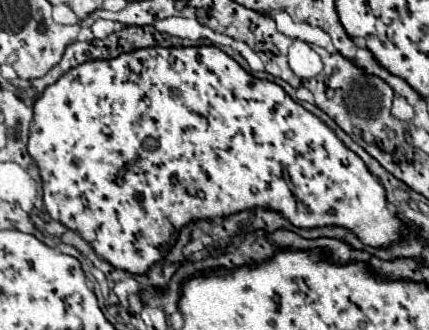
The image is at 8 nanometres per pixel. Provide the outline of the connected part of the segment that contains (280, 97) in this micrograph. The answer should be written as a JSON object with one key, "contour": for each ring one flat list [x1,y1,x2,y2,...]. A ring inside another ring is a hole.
{"contour":[[145,47,129,53,121,53,115,59,97,59,81,63,69,69,59,81,49,85,35,103,35,117,29,131,29,155,35,159,41,181,43,181,43,203,47,213,63,223,67,229,79,231,85,241,91,243,95,253,109,261,117,269,129,273,145,273,153,263,163,259,177,239,177,231,193,219,215,219,227,217,249,207,269,207,281,211,295,227,321,227,321,225,343,225,357,233,357,237,371,247,387,247,409,229,401,219,387,209,385,189,375,179,365,163,347,149,341,139,313,113,295,103,277,83,267,79,255,79,239,63,235,63,221,49,207,47]]}

